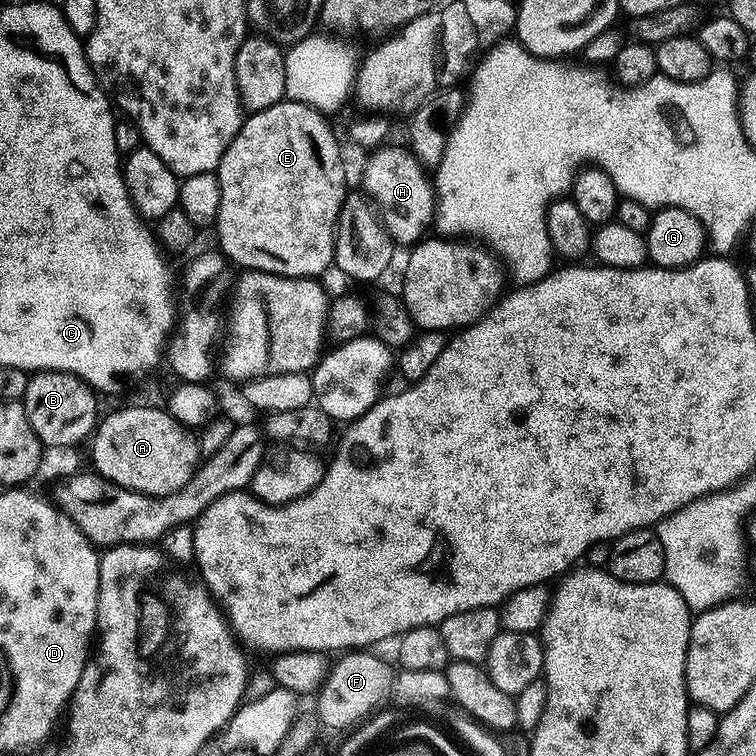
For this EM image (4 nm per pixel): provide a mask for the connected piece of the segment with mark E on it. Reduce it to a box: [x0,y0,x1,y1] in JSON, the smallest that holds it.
[214,99,350,278]

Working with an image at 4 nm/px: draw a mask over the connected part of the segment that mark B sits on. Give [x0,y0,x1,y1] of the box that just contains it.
[22,372,98,446]

